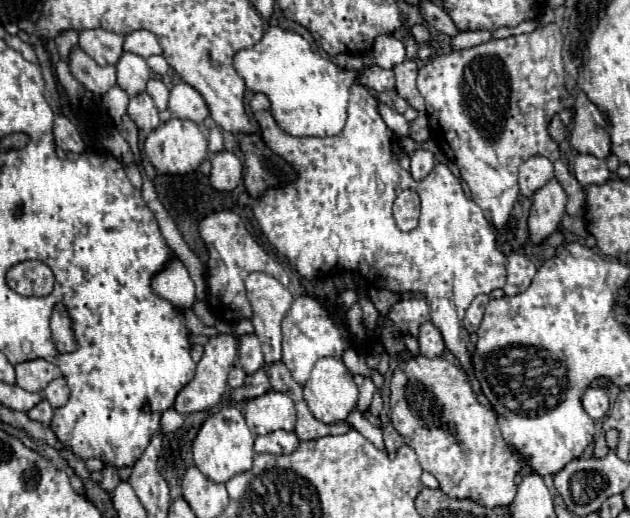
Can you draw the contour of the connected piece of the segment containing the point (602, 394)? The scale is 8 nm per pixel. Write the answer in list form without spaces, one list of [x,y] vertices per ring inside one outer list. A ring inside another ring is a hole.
[[[586,389],[584,397],[582,397],[582,407],[584,411],[594,419],[604,419],[606,413],[608,413],[608,407],[610,407],[610,401],[608,401],[608,395],[604,389]]]

